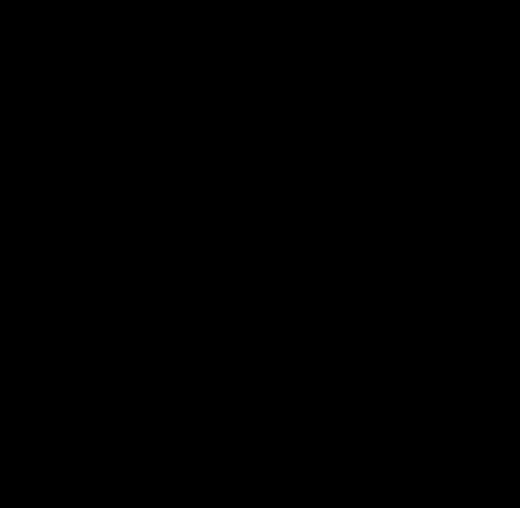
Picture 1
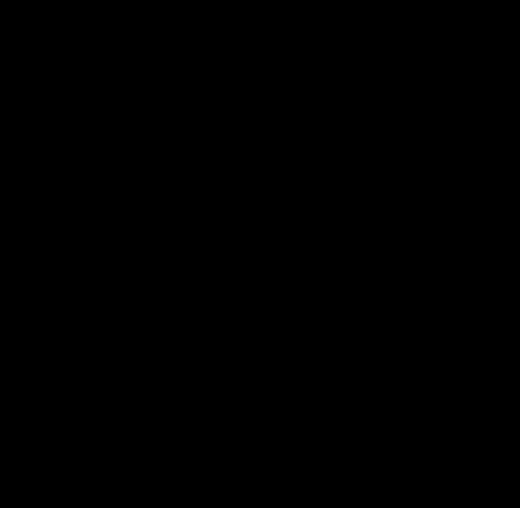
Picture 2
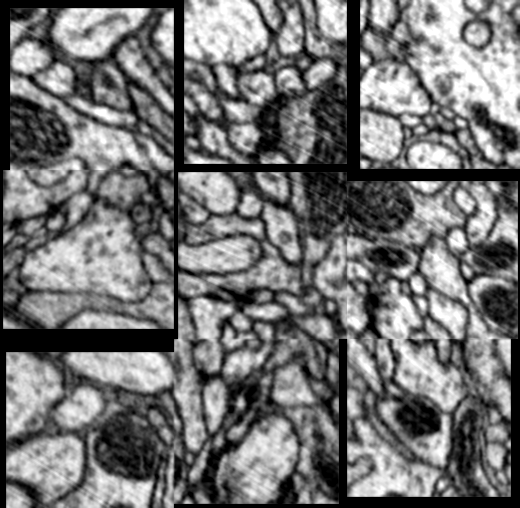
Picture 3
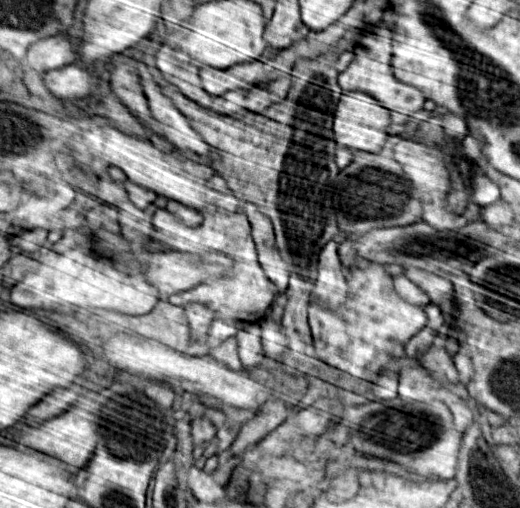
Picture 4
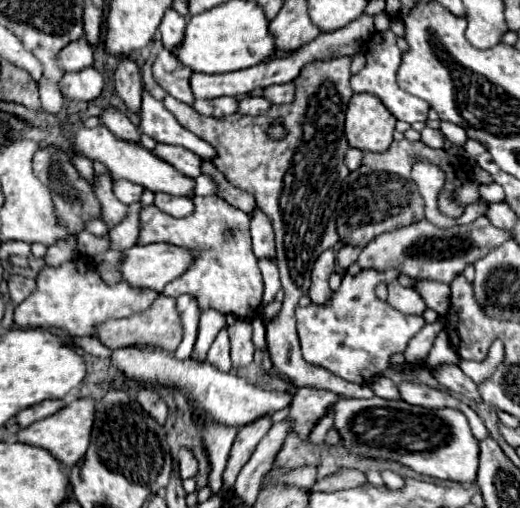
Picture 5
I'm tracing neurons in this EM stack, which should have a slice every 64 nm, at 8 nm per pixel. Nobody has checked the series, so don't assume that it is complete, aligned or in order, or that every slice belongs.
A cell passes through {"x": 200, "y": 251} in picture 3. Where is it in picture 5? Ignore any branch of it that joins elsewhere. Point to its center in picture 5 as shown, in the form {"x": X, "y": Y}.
{"x": 151, "y": 265}

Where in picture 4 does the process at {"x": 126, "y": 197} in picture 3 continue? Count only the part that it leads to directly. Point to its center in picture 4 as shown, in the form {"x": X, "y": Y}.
{"x": 98, "y": 219}

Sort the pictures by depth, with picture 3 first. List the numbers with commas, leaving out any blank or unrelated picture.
3, 4, 5

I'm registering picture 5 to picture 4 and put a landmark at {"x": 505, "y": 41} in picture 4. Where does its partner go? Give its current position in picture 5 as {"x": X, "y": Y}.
{"x": 500, "y": 62}

